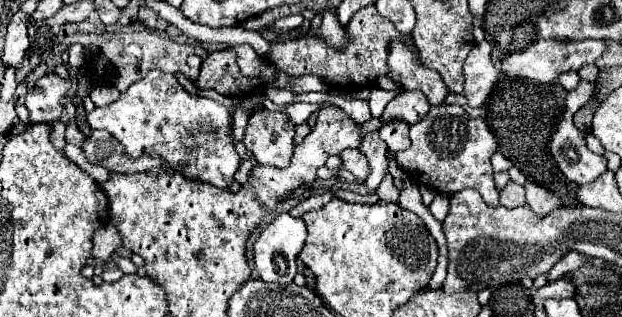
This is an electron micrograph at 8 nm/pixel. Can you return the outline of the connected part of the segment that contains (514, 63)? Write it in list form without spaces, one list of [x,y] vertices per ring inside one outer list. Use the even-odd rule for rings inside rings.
[[[536,40],[532,46],[528,46],[522,52],[516,52],[503,60],[500,70],[508,76],[524,78],[524,80],[538,80],[538,82],[556,82],[560,72],[566,70],[580,70],[582,64],[594,62],[602,52],[606,50],[604,42],[600,40],[580,40],[580,42],[546,42],[546,40]]]

